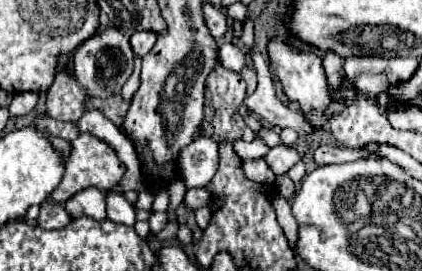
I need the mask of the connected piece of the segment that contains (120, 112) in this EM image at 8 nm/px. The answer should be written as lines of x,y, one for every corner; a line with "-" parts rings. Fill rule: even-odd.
113,94
109,98
93,98
93,96
89,96
85,100
85,110
99,110
123,134
127,134
125,128
123,128
123,122
125,122
125,114
127,114
129,106
131,106
131,100
125,100
121,94

